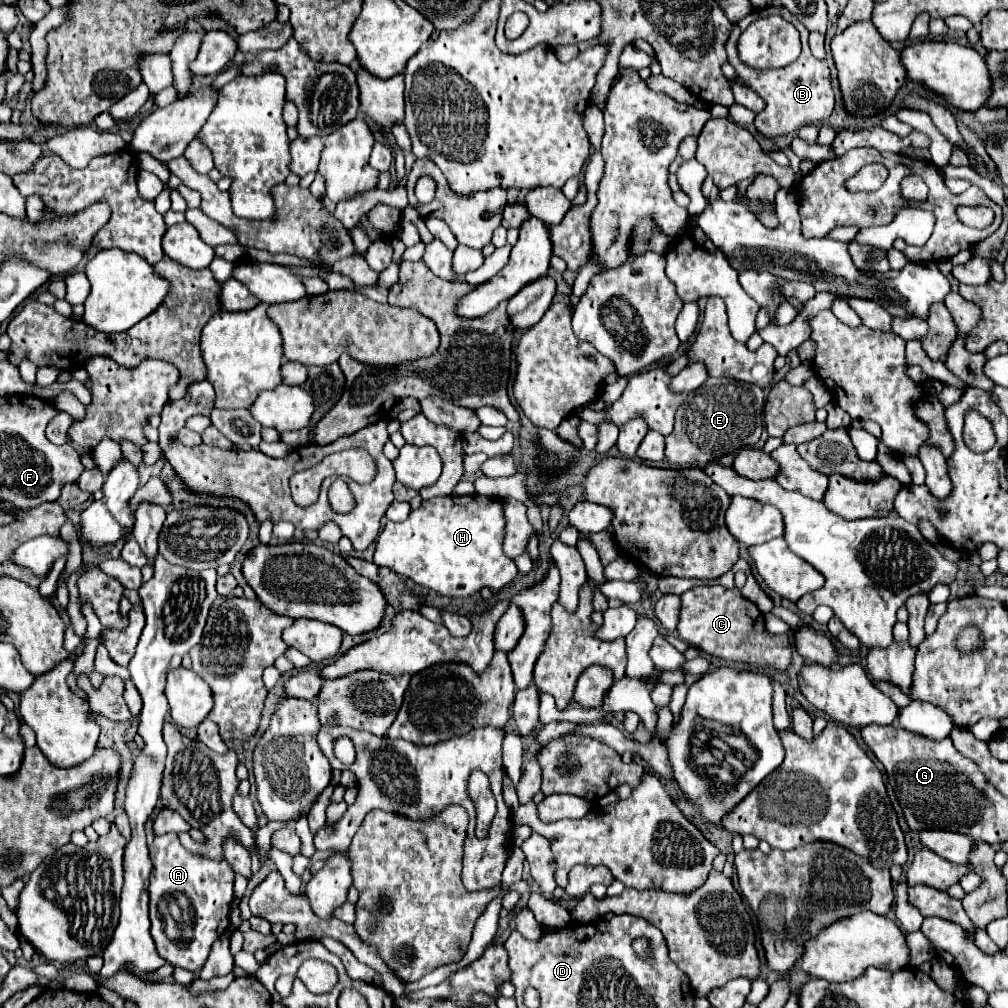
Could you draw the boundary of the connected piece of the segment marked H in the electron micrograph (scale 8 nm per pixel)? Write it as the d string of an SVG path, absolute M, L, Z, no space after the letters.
M450 495L422 501L402 523L388 521L376 539L374 563L414 579L444 597L470 597L484 585L502 589L518 575L516 563L502 551L502 501L480 495Z

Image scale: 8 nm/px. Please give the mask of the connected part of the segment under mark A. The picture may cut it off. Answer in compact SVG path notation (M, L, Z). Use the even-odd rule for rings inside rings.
M176 833L160 835L150 845L152 873L150 873L150 933L156 943L158 953L174 967L198 973L208 955L212 943L226 933L230 927L230 905L232 905L232 887L234 873L226 861L212 861L200 855L186 851ZM168 921L180 923L186 927L192 925L192 941L172 941L166 935ZM192 921L192 923L188 923Z

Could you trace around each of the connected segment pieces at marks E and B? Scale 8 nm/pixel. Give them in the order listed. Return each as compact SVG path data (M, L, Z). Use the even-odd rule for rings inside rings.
M708 377L704 385L690 391L680 409L676 411L676 427L666 435L666 461L672 465L707 464L716 457L736 453L746 445L758 443L764 429L764 391L754 383L744 383L724 377Z
M768 7L768 9L760 9L760 11L754 9L746 19L742 19L740 23L734 25L734 29L732 29L732 33L726 41L726 53L728 53L728 63L736 69L736 77L740 81L744 81L754 93L758 93L766 101L766 107L760 113L756 113L756 119L754 119L754 127L756 127L758 133L762 133L768 139L776 139L776 137L788 135L790 131L800 129L804 125L818 125L818 123L828 121L828 117L834 109L834 91L832 91L832 85L830 85L830 69L828 69L826 61L820 61L820 59L812 57L812 53L808 49L808 29L804 29L804 25L800 25L800 21L796 21L788 13L788 9L780 9L780 7ZM768 15L780 15L800 31L802 55L794 63L790 63L782 69L756 71L756 69L750 69L750 67L740 63L738 51L736 51L736 41L740 37L740 33L750 23L754 23L756 19L768 17Z

